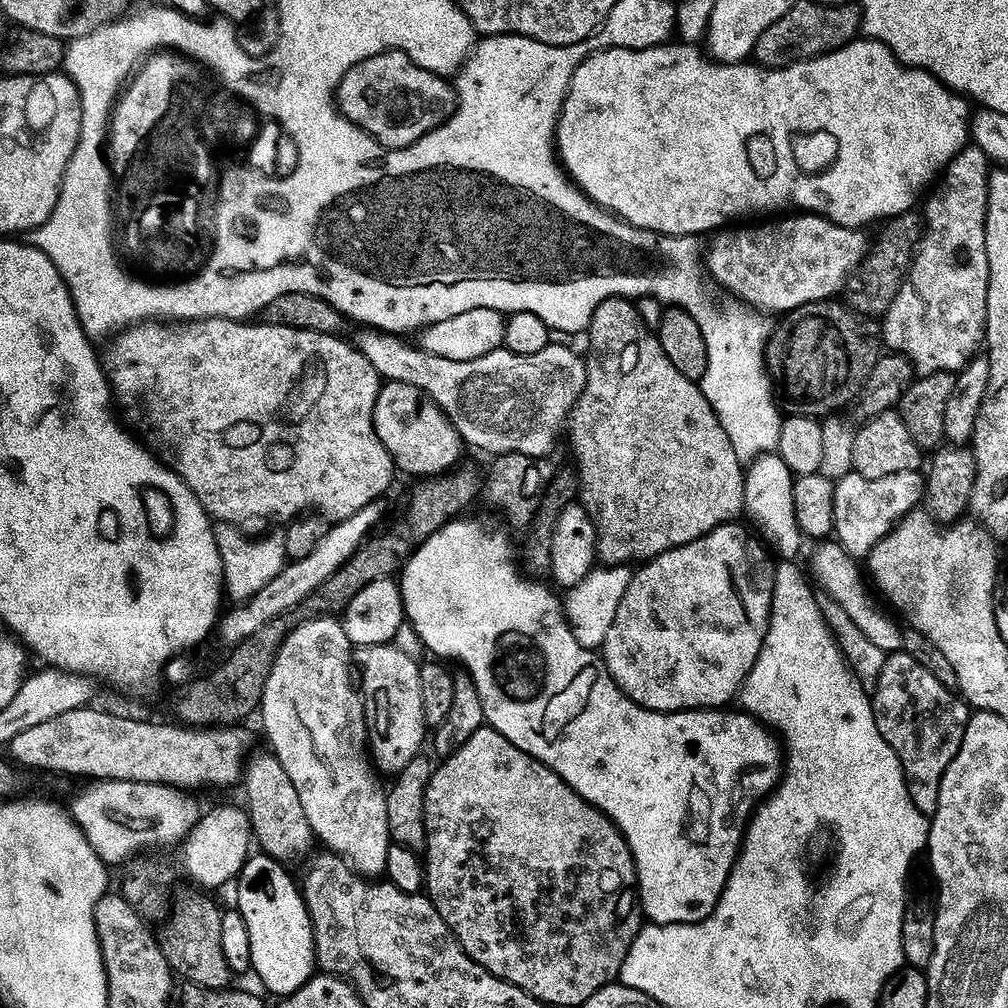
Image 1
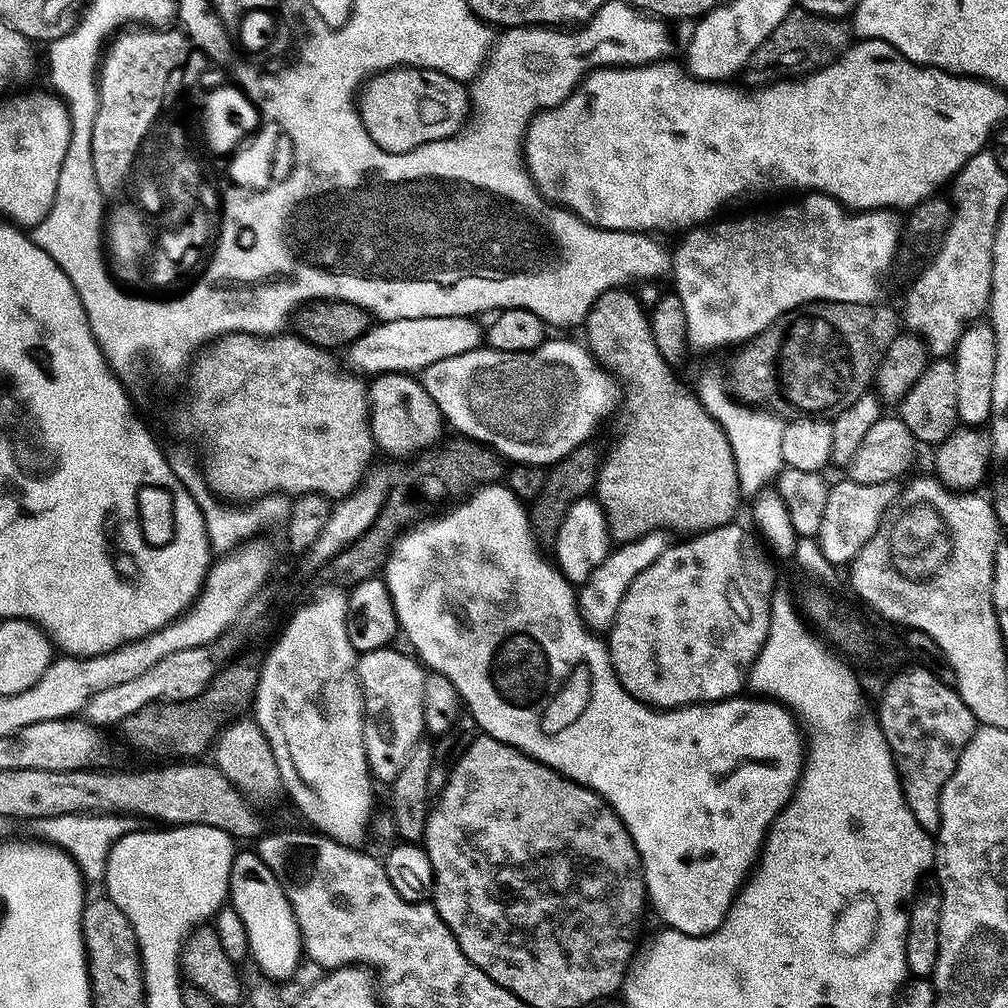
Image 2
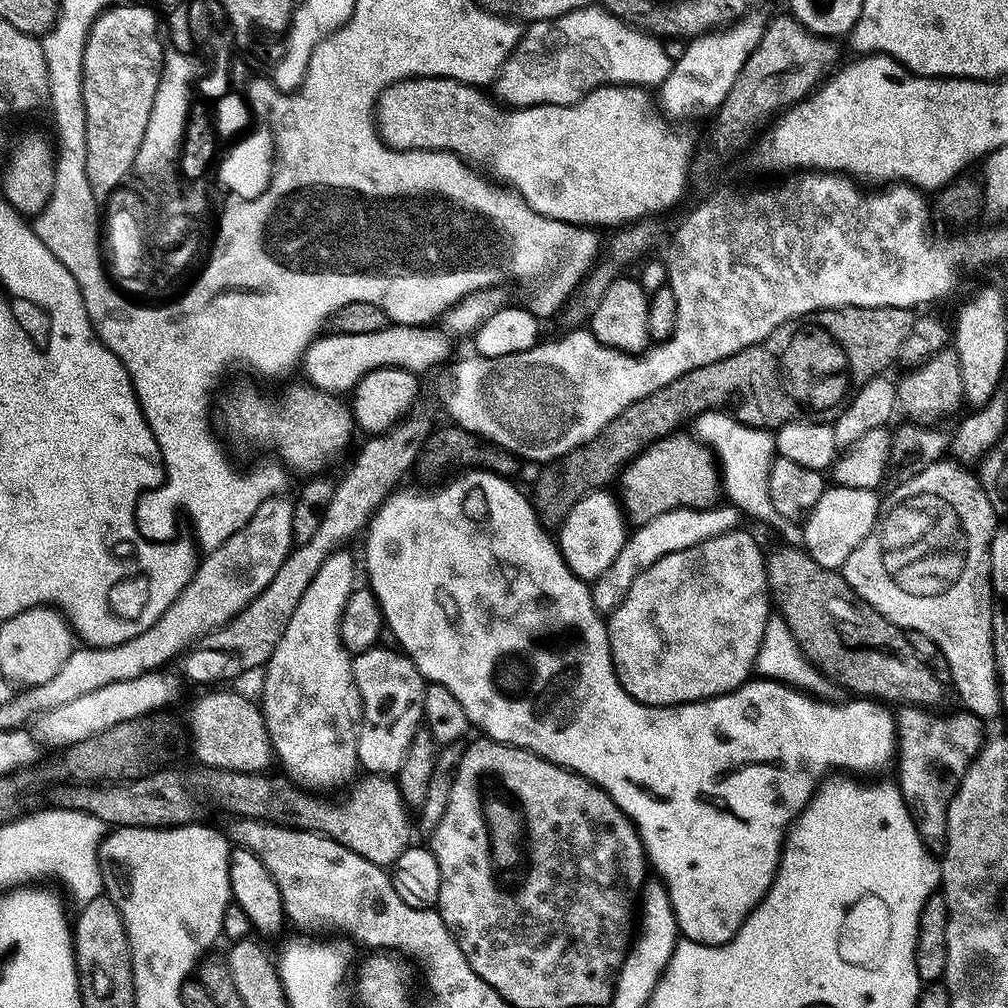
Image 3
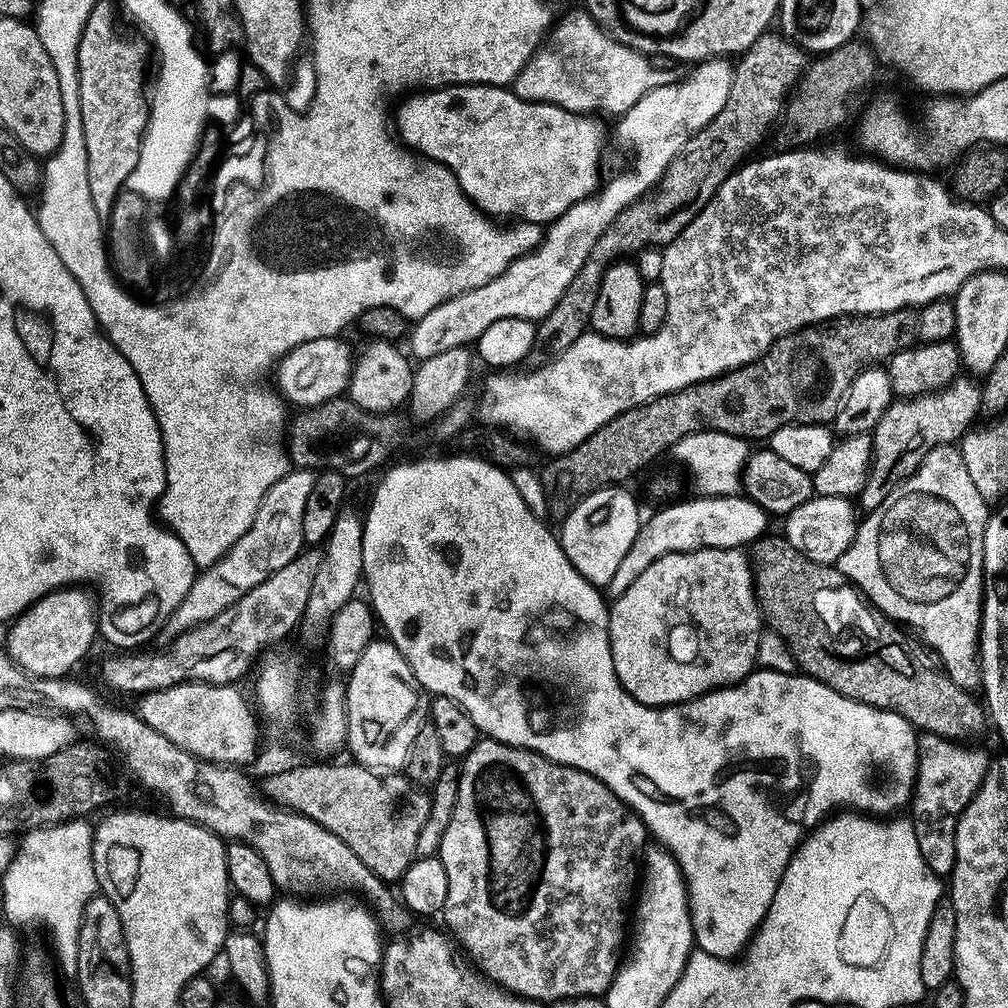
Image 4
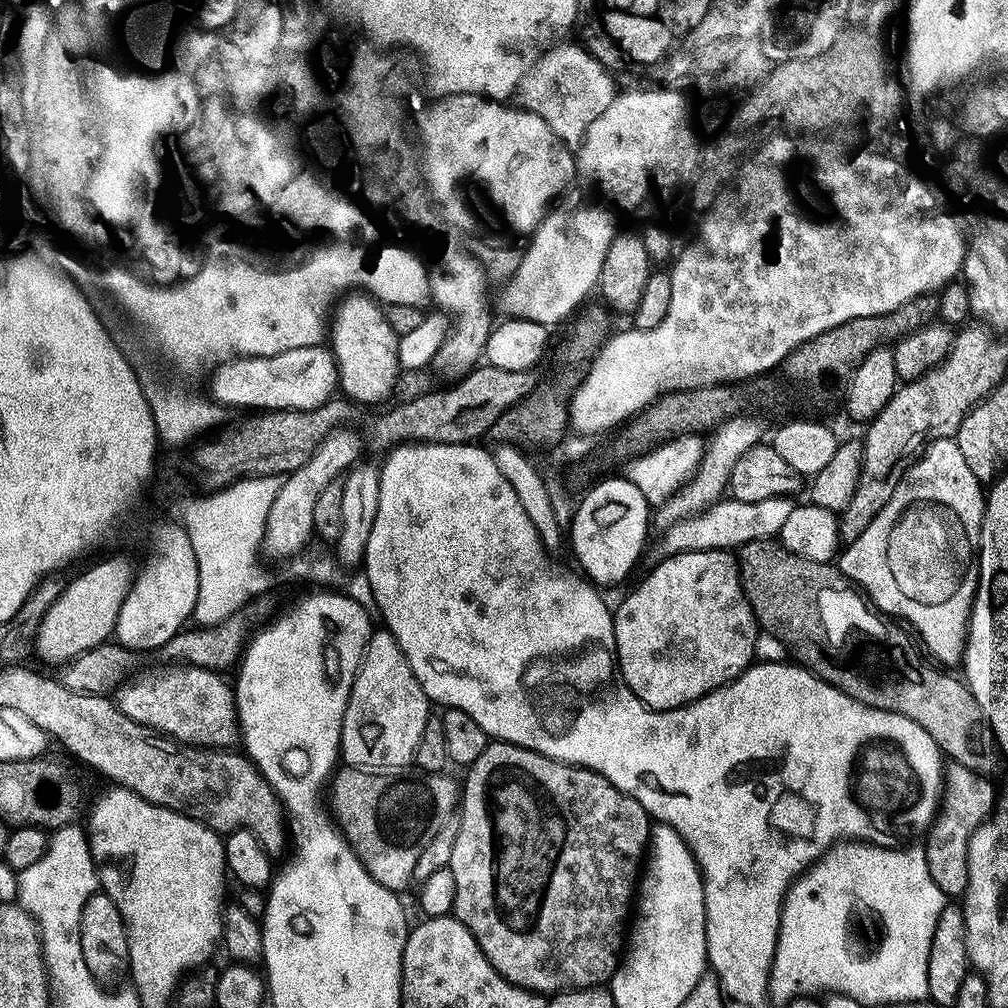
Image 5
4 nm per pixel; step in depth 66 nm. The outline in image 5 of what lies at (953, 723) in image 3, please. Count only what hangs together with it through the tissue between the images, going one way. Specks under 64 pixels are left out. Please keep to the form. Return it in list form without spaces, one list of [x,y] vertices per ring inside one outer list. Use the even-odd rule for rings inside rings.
[[[949,763],[944,774],[944,791],[936,818],[932,822],[931,828],[926,833],[928,841],[922,844],[922,851],[926,858],[926,866],[930,870],[930,878],[934,878],[934,886],[942,890],[945,897],[963,897],[968,885],[968,847],[972,832],[980,824],[984,823],[992,814],[996,807],[996,797],[998,795],[997,785],[992,785],[993,781],[987,776],[979,776],[976,772],[971,772],[969,768],[962,764]]]

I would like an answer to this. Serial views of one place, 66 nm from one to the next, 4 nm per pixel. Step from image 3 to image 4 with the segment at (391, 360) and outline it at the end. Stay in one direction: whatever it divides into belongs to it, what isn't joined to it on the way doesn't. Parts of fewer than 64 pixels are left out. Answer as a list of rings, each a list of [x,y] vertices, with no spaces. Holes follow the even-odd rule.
[[[334,336],[314,338],[310,342],[294,346],[279,360],[274,368],[277,384],[275,387],[289,405],[300,404],[298,406],[301,409],[308,409],[328,399],[345,395],[348,381],[352,379],[354,352],[342,341],[343,339]]]

